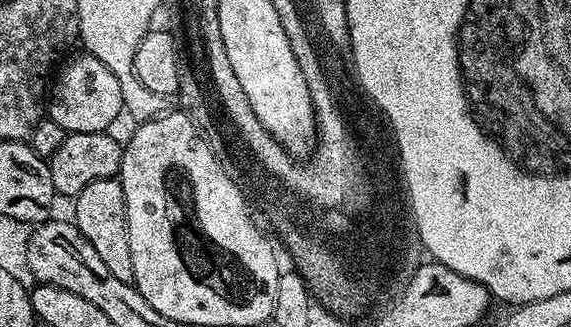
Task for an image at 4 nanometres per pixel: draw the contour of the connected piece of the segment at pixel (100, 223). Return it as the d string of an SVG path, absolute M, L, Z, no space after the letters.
M120 178L100 179L91 181L87 189L83 189L77 196L73 207L72 222L83 233L87 241L91 241L91 249L99 253L103 265L111 269L114 277L119 281L133 283L135 265L131 265L131 241L129 240L129 222L125 212L125 190Z

